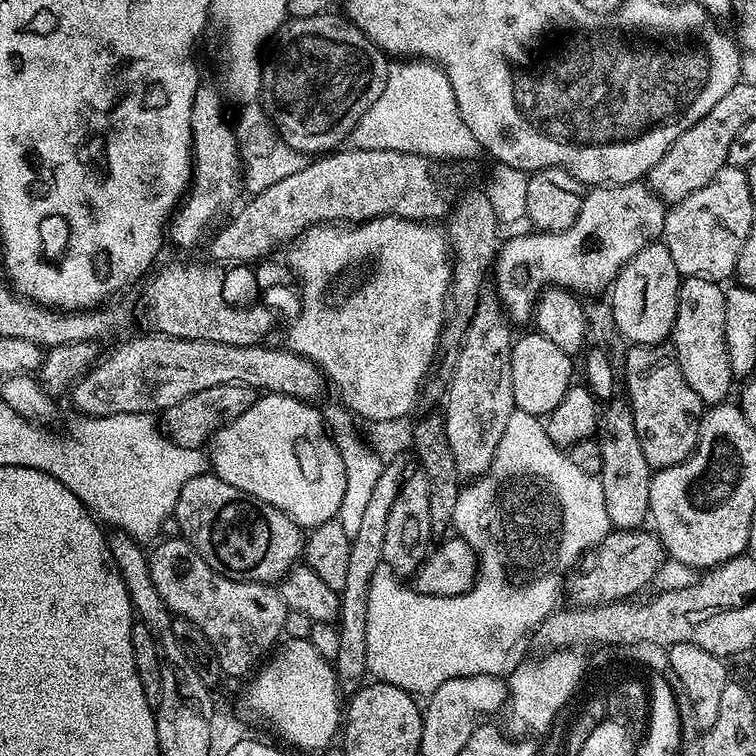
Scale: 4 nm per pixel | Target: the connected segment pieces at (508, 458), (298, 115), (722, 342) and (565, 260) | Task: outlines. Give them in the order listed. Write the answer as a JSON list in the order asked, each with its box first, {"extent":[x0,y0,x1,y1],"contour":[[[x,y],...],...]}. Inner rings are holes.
[{"extent":[366,410,612,694],"contour":[[[519,410],[510,414],[510,422],[506,422],[506,431],[502,434],[502,442],[498,442],[498,450],[494,454],[494,462],[483,476],[465,483],[458,494],[458,506],[454,506],[452,528],[459,539],[464,540],[476,551],[478,561],[478,575],[476,583],[469,592],[460,596],[433,596],[430,600],[372,600],[372,616],[366,616],[366,662],[368,672],[381,684],[393,684],[402,690],[413,694],[431,694],[450,678],[463,676],[500,676],[503,668],[509,667],[508,655],[512,647],[526,637],[540,625],[543,620],[555,612],[562,600],[562,589],[566,584],[566,577],[579,565],[585,552],[591,552],[596,545],[608,537],[612,528],[610,518],[606,514],[606,498],[602,498],[602,486],[596,476],[586,474],[586,470],[578,470],[574,462],[570,462],[567,451],[559,448],[544,429],[545,421],[539,416],[531,416]]]},{"extent":[259,12,389,154],"contour":[[[327,12],[322,15],[311,15],[310,18],[290,18],[284,27],[280,29],[278,35],[275,37],[274,45],[276,49],[272,52],[272,57],[267,57],[266,63],[262,68],[262,75],[260,78],[260,94],[259,99],[262,101],[265,113],[269,116],[272,122],[279,129],[280,136],[285,140],[294,151],[303,154],[327,154],[333,150],[339,149],[340,144],[351,137],[354,126],[362,118],[362,114],[366,114],[366,110],[370,110],[370,106],[378,100],[378,96],[382,94],[382,90],[386,86],[386,78],[389,76],[389,59],[387,53],[381,51],[379,47],[364,32],[358,30],[355,24],[348,20],[343,15],[336,15],[335,12]]]},{"extent":[670,276,734,406],"contour":[[[686,276],[680,281],[678,310],[670,337],[671,347],[686,386],[698,394],[706,406],[723,404],[732,392],[734,377],[726,354],[726,302],[724,288],[717,281]]]},{"extent":[494,182,666,325],"contour":[[[637,182],[634,184],[609,184],[607,186],[596,186],[591,189],[585,195],[582,202],[582,210],[578,210],[578,218],[574,222],[574,226],[570,226],[570,230],[562,230],[561,232],[541,232],[539,230],[529,231],[529,236],[512,236],[501,243],[496,253],[496,263],[494,265],[494,280],[496,276],[496,285],[494,285],[494,291],[497,296],[500,297],[500,304],[504,307],[504,314],[508,317],[509,321],[513,325],[524,324],[533,319],[536,311],[536,300],[540,296],[540,293],[545,288],[558,287],[567,288],[568,291],[577,294],[585,294],[584,292],[600,292],[603,290],[611,289],[612,281],[616,279],[616,275],[619,274],[626,266],[626,262],[630,262],[630,258],[634,258],[634,254],[638,254],[638,250],[642,250],[648,244],[655,244],[663,237],[664,234],[664,213],[666,211],[666,205],[647,183]]]}]

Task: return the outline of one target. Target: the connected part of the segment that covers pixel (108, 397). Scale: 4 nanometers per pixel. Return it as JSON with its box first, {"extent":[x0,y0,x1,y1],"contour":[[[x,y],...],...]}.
{"extent":[70,335,326,416],"contour":[[[151,335],[128,340],[113,352],[105,351],[91,370],[73,383],[70,397],[76,403],[77,413],[86,416],[156,414],[172,408],[198,390],[226,384],[248,385],[258,392],[303,400],[314,400],[326,386],[316,364],[287,348],[270,348],[268,344],[242,347]]]}

